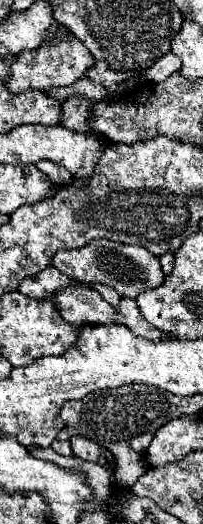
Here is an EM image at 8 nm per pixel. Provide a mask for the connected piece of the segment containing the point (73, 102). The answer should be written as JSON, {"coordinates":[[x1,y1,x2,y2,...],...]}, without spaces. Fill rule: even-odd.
{"coordinates":[[73,95,71,99,67,99,67,103,63,105,63,125,71,131,99,135,99,133,91,131,91,127,87,127,87,111,91,111,93,105,95,103,83,99,81,95]]}

